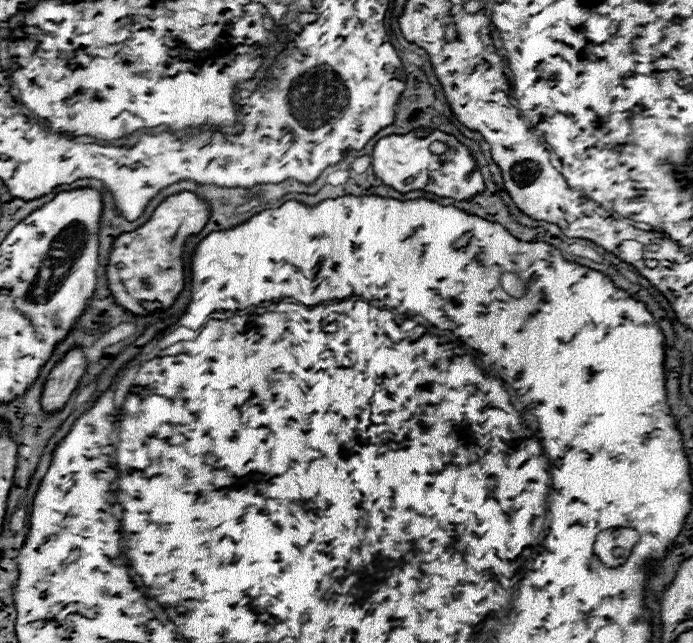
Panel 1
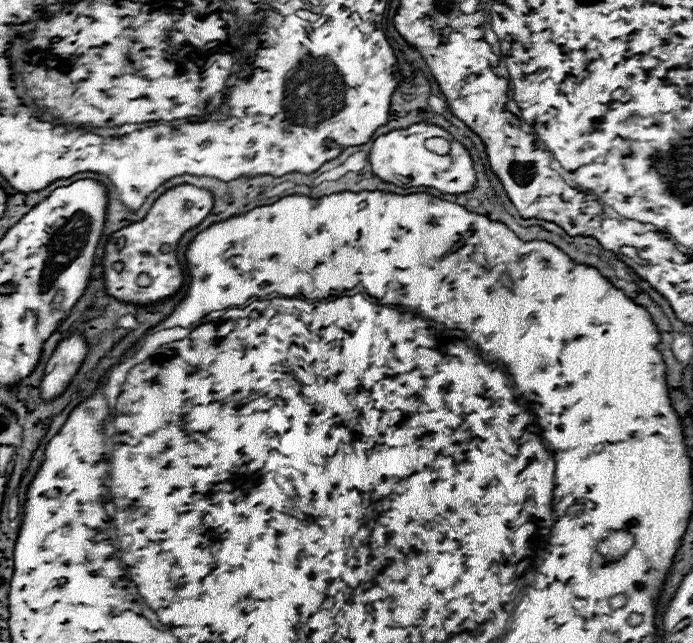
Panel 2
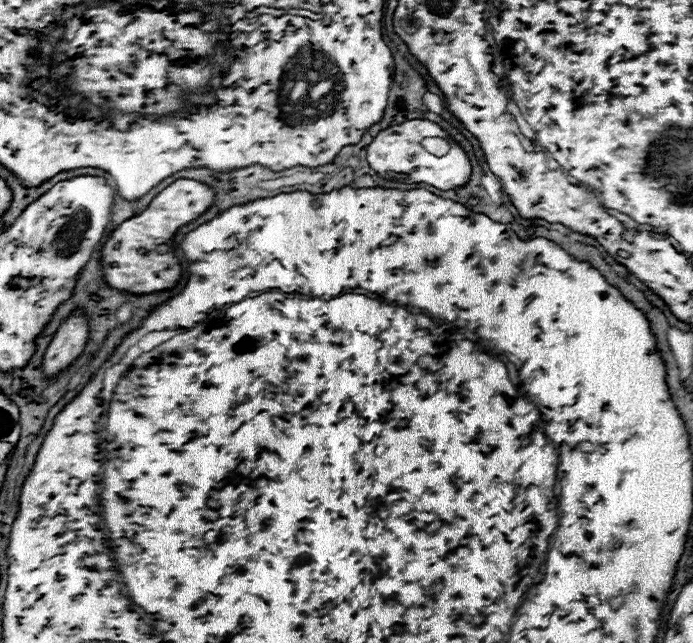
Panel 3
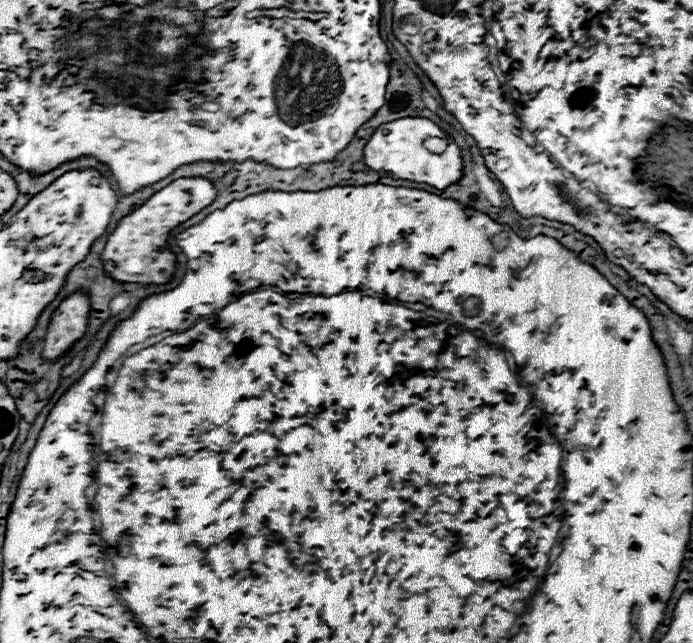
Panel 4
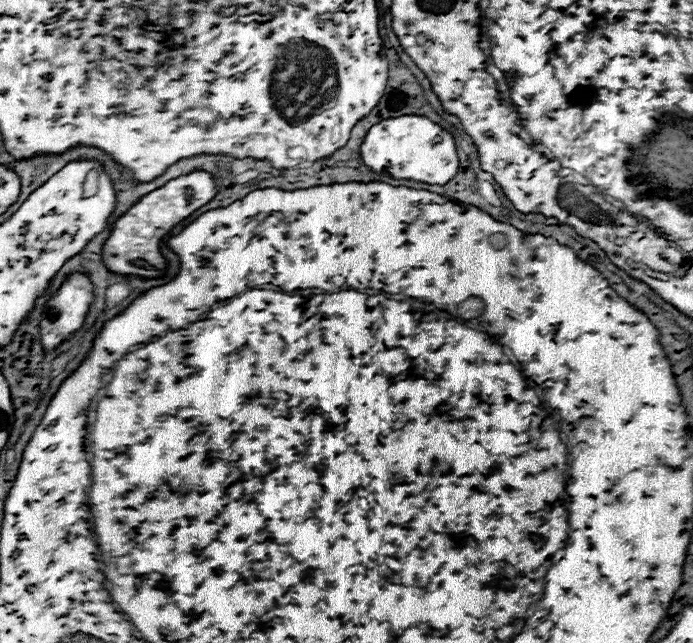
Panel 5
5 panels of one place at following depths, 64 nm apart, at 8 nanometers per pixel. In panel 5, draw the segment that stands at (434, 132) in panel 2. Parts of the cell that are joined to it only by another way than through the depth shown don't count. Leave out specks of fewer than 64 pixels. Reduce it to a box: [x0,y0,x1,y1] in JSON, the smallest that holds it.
[360,114,460,184]

